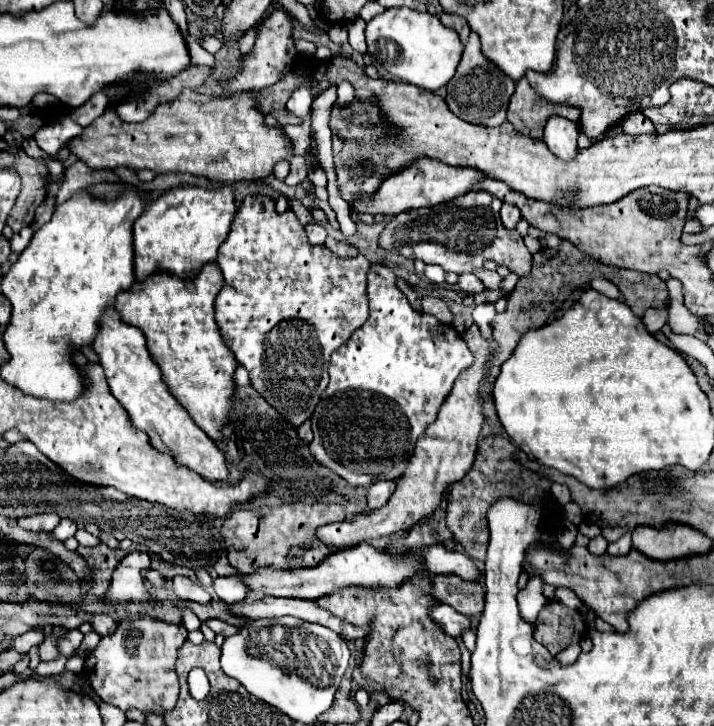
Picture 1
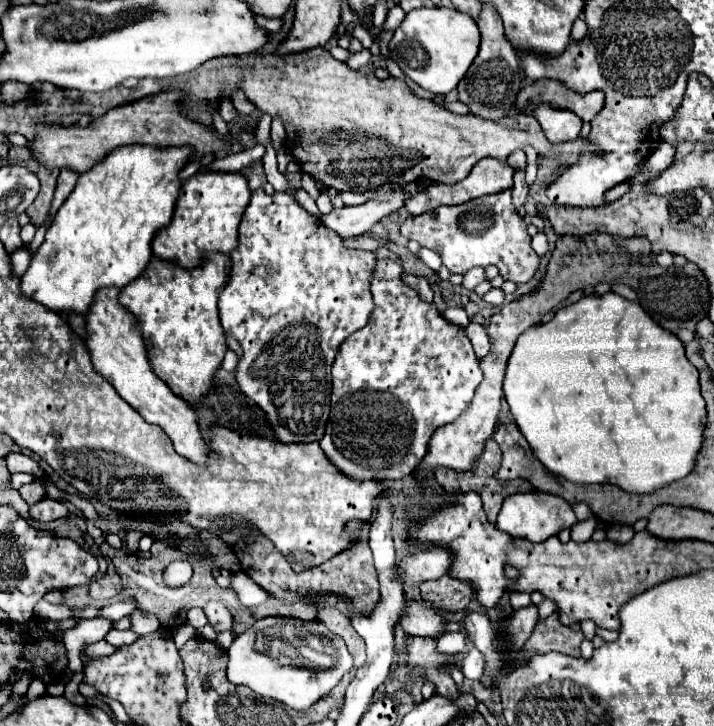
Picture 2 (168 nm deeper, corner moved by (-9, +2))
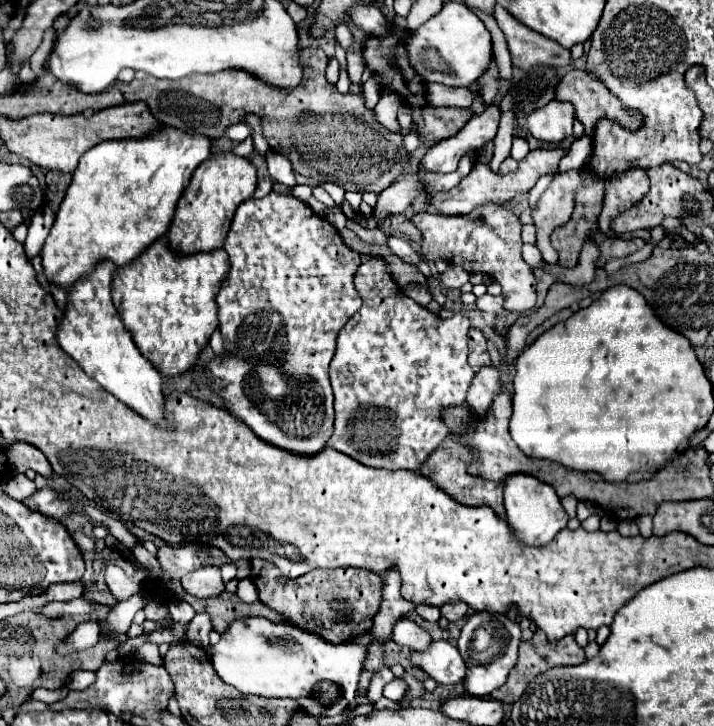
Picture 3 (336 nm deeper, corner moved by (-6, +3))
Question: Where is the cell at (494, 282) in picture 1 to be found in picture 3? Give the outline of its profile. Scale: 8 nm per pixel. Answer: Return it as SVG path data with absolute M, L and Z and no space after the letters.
M448 267L444 273L440 273L440 283L448 289L460 289L468 281L468 273L462 269Z

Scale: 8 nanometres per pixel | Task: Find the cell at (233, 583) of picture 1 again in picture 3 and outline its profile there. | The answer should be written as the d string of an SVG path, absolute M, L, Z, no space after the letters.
M242 579L238 583L238 593L236 593L242 601L246 603L252 603L252 601L258 601L258 595L256 595L256 585L250 581L250 579Z

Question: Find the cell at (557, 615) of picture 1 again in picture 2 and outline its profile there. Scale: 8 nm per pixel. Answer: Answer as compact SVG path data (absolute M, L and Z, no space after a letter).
M553 612L551 616L543 618L531 638L523 646L523 660L531 656L531 652L561 652L567 656L579 656L579 646L583 642L583 632L579 624L565 626L559 620L559 614Z

